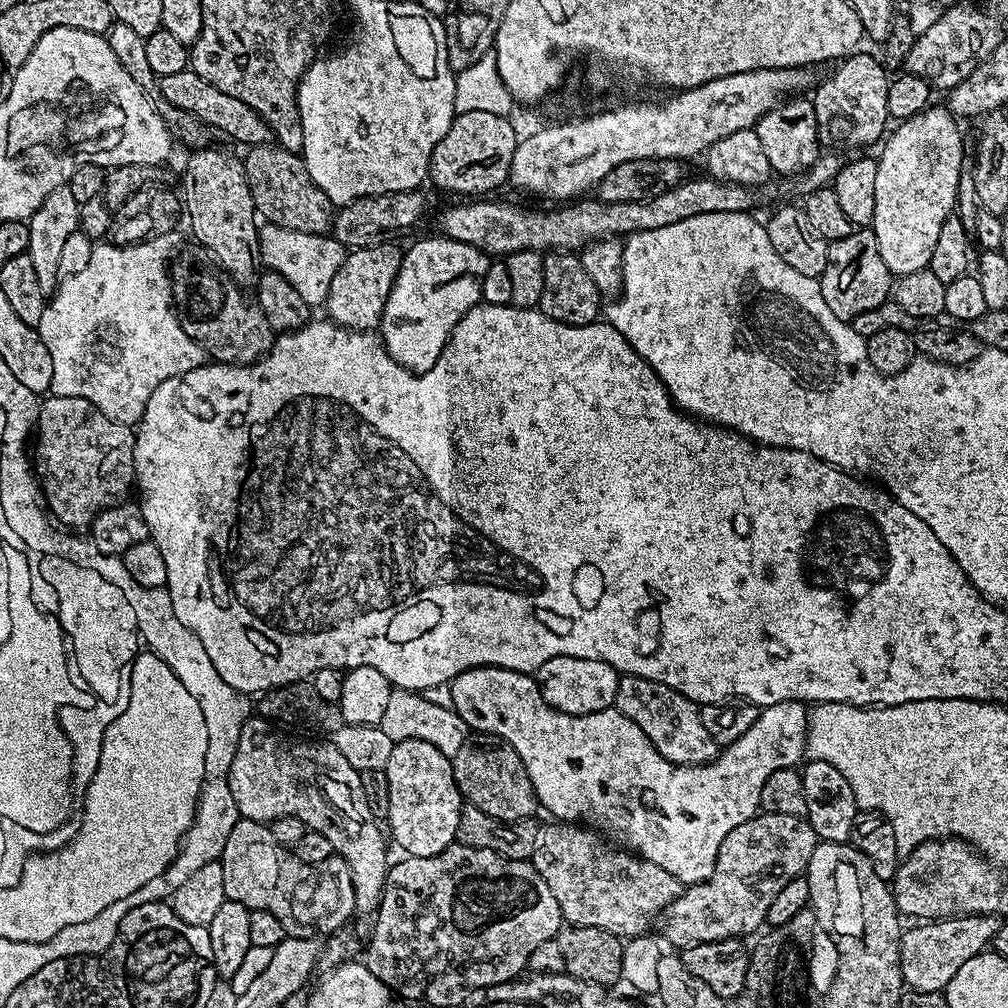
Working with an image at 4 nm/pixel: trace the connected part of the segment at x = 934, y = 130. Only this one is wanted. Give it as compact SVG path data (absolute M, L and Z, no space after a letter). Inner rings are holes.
M929 106L914 118L899 121L895 125L896 129L893 127L883 141L884 149L876 160L874 218L870 227L878 254L892 271L893 277L914 274L914 270L922 270L928 266L934 241L942 231L942 222L946 222L946 218L953 215L960 171L966 167L964 140L960 137L960 128L956 124L959 124L957 117L953 116L947 107Z

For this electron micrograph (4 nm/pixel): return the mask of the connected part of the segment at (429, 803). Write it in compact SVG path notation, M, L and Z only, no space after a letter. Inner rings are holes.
M404 740L393 743L390 762L384 773L390 786L390 810L386 823L400 843L401 853L433 856L446 850L456 840L462 797L454 782L452 761L430 742Z

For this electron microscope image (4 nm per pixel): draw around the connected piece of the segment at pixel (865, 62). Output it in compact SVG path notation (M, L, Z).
M860 50L839 61L835 68L836 73L826 77L817 86L816 93L810 96L821 149L864 148L876 139L879 141L890 124L886 110L886 90L890 76L883 63L875 55L867 56L864 50Z

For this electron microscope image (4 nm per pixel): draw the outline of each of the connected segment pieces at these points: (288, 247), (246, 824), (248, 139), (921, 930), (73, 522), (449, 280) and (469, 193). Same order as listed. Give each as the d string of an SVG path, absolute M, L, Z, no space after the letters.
M265 223L260 228L260 259L270 272L282 274L299 292L304 293L309 308L319 309L327 301L334 274L342 266L346 255L343 244L331 234L306 234L298 230L283 228L277 224Z
M241 817L233 830L230 830L219 862L224 873L227 899L242 902L250 910L270 910L270 914L274 914L274 918L282 922L288 936L307 940L313 939L310 930L302 928L302 922L288 908L288 896L292 896L296 880L352 880L350 866L338 866L336 874L332 874L326 872L326 860L324 860L324 872L316 874L314 864L302 862L293 851L280 844L267 823L244 817Z
M185 70L159 77L158 92L163 100L170 102L178 110L186 110L201 124L209 129L217 128L218 131L225 132L230 139L237 140L243 146L263 144L269 139L268 123L254 109L238 98L230 98L230 94L222 94L218 86L210 86L210 82L206 82L206 78L202 78L197 72Z
M949 916L917 923L900 938L901 981L913 992L943 993L963 964L991 945L1001 923L998 916Z
M49 395L40 405L40 416L36 419L34 444L36 440L36 452L34 448L34 468L38 473L42 495L46 501L46 508L49 513L52 512L61 520L59 523L68 530L84 530L95 520L96 515L104 508L110 508L113 504L119 504L125 499L124 496L128 491L133 491L134 485L137 483L136 467L134 466L134 446L136 445L135 431L129 425L118 422L114 418L110 418L106 414L102 414L102 410L98 410L98 406L94 406L90 402L86 402L86 398L70 398L69 396L53 396Z
M443 234L428 236L425 240L416 240L407 245L404 261L398 270L396 285L386 298L384 314L380 319L378 335L384 342L384 348L393 358L412 372L429 372L438 362L442 350L448 345L454 326L473 308L481 303L480 291L482 280L486 278L486 270L490 257L482 250L470 246L466 242L450 240Z
M489 111L459 113L446 132L446 138L434 146L428 167L431 183L448 192L461 192L464 198L480 198L495 193L492 191L503 184L507 185L518 143L516 128L511 122L509 117L490 114Z

